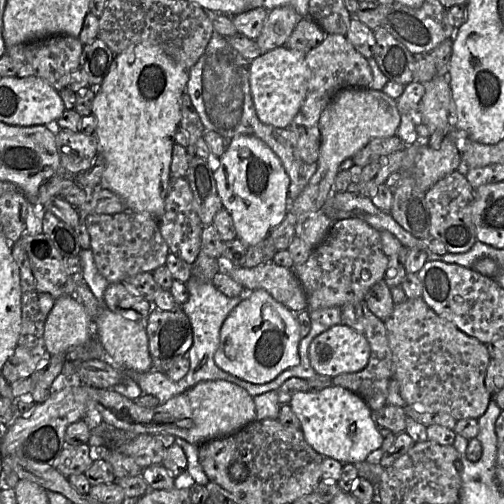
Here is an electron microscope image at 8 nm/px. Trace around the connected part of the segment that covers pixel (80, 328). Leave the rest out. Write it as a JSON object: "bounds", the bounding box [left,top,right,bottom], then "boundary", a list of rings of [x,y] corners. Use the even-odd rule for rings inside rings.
{"bounds":[45,295,92,354],"boundary":[[[71,295],[55,300],[45,321],[47,353],[65,354],[70,348],[82,345],[92,337],[92,320],[84,306]]]}

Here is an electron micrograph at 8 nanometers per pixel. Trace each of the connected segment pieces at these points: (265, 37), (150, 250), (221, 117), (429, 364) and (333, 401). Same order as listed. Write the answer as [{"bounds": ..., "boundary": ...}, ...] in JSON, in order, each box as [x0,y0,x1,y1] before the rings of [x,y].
[{"bounds":[256,7,302,53],"boundary":[[[276,7],[269,11],[262,31],[256,39],[261,52],[266,53],[286,46],[289,36],[302,17],[290,7]]]},{"bounds":[81,211,169,283],"boundary":[[[123,211],[116,214],[89,214],[81,218],[90,237],[90,250],[92,251],[95,265],[100,274],[109,283],[122,283],[125,279],[141,272],[153,272],[165,265],[169,248],[162,238],[156,219],[146,215],[134,214]]]},{"bounds":[185,33,317,205],"boundary":[[[214,33],[204,54],[188,71],[185,93],[190,97],[205,130],[218,133],[226,142],[241,135],[254,136],[277,155],[290,179],[288,196],[291,205],[315,173],[317,163],[302,161],[294,136],[287,127],[275,127],[259,120],[250,93],[249,64],[250,61],[229,45],[227,38]]]},{"bounds":[385,297,493,421],"boundary":[[[422,297],[407,298],[395,305],[385,326],[393,354],[393,378],[397,380],[400,395],[407,406],[415,407],[418,411],[447,413],[457,421],[480,418],[486,412],[493,399],[485,387],[485,376],[491,361],[487,344],[466,335],[451,321],[436,314]]]},{"bounds":[288,385,383,464],"boundary":[[[333,385],[319,391],[298,392],[288,405],[298,417],[307,443],[323,457],[354,464],[382,446],[383,437],[373,412],[359,395],[344,387]]]}]

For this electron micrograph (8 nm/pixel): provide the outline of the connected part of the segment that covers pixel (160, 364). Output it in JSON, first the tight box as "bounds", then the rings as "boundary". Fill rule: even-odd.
{"bounds":[145,308,193,373],"boundary":[[[153,308],[145,319],[145,329],[156,371],[165,373],[193,344],[191,323],[181,308],[172,311]]]}

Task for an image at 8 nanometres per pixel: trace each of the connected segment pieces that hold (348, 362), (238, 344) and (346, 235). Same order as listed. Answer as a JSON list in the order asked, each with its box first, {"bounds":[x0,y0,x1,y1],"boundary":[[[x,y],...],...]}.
[{"bounds":[309,325,370,378],"boundary":[[[347,325],[331,326],[309,346],[309,361],[318,375],[333,378],[361,371],[370,357],[367,339]]]},{"bounds":[214,289,300,384],"boundary":[[[262,289],[246,291],[245,297],[229,313],[220,329],[220,342],[214,354],[215,364],[223,371],[253,384],[265,384],[283,371],[300,364],[300,327],[296,314]]]},{"bounds":[292,218,388,312],"boundary":[[[346,218],[334,221],[324,240],[312,248],[307,261],[294,265],[292,271],[304,289],[308,302],[307,310],[310,312],[364,300],[370,288],[383,279],[388,258],[383,251],[379,231],[361,219]]]}]

